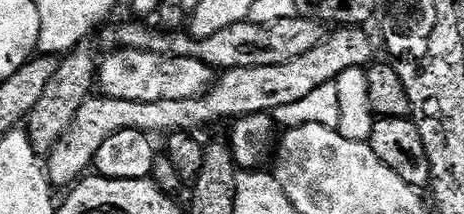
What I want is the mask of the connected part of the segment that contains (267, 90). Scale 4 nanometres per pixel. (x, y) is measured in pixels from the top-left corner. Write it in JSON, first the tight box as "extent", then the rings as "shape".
{"extent":[46,25,372,188],"shape":[[[343,25],[332,30],[327,38],[321,41],[321,45],[317,45],[317,49],[309,49],[309,53],[304,53],[293,61],[285,61],[285,65],[261,65],[253,69],[224,71],[204,95],[185,101],[142,103],[106,97],[87,99],[85,105],[77,109],[73,125],[69,125],[67,132],[55,143],[50,155],[46,156],[47,178],[56,188],[63,186],[66,188],[74,184],[94,164],[97,149],[101,149],[101,145],[105,145],[105,141],[109,141],[113,133],[122,131],[195,133],[198,132],[198,127],[207,127],[210,123],[217,123],[221,119],[231,121],[242,119],[244,115],[274,113],[282,106],[300,102],[309,94],[322,92],[324,90],[322,87],[326,83],[327,86],[334,84],[339,75],[345,73],[345,69],[366,68],[372,62],[371,39],[363,31],[366,30],[359,25]]]}

